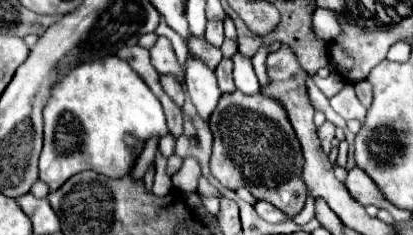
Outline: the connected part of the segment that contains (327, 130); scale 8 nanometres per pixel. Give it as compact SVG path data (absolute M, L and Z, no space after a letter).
M325 122L323 126L317 128L317 136L319 136L319 140L321 140L323 152L329 156L329 152L331 152L331 140L335 138L335 126L333 126L331 122Z

